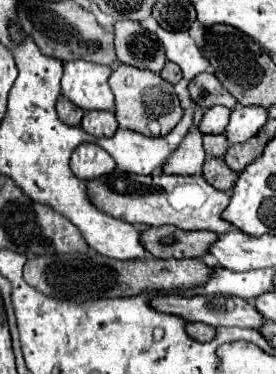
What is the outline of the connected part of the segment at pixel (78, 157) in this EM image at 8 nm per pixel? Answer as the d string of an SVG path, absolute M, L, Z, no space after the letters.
M81 144L71 156L71 170L79 180L95 180L115 172L117 164L109 152L97 144Z

